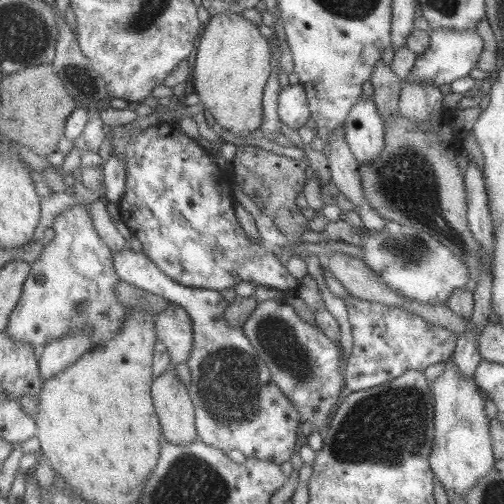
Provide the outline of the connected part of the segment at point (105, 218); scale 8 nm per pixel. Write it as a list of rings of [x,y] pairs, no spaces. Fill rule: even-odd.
[[[104,197],[98,198],[87,204],[88,212],[90,212],[94,232],[100,237],[100,240],[112,254],[119,253],[128,248],[128,243],[115,229],[115,223],[109,220],[109,215],[105,208],[106,203]]]

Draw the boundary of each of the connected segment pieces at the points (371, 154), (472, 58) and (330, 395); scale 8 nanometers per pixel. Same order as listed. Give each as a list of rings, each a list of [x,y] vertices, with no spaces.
[[[372,97],[357,99],[349,109],[343,127],[347,146],[358,163],[371,163],[379,157],[385,126]]]
[[[443,29],[427,33],[429,46],[421,54],[417,54],[413,66],[407,79],[417,79],[429,85],[437,87],[441,84],[453,82],[456,78],[461,78],[469,74],[471,68],[475,68],[475,63],[483,50],[483,42],[475,33],[475,30],[458,31],[457,29]]]
[[[282,298],[256,302],[241,331],[268,368],[271,382],[297,410],[300,423],[309,424],[313,431],[321,428],[325,431],[327,416],[344,387],[343,372],[339,369],[343,358],[339,341],[325,337],[317,325],[303,321]]]

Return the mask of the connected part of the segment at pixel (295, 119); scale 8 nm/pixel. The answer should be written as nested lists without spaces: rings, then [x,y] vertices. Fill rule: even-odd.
[[[299,83],[288,84],[279,89],[277,116],[282,124],[296,130],[309,120],[308,102]]]

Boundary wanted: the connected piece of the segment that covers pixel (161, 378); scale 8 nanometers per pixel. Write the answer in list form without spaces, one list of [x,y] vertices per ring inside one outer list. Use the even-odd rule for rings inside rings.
[[[172,365],[154,377],[150,386],[162,438],[174,445],[187,444],[196,437],[194,408],[187,390]]]

